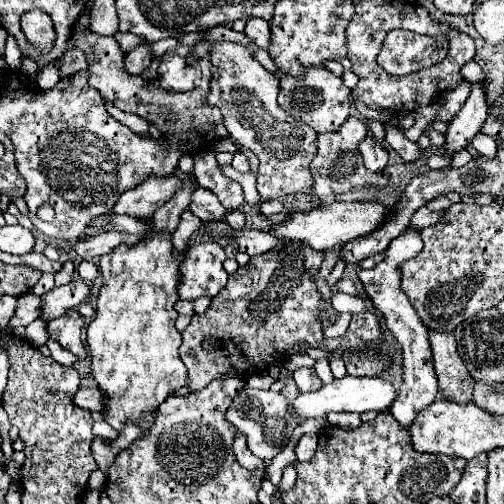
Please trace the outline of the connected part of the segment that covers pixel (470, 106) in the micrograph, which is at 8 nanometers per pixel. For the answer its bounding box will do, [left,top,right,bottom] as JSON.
[444,82,488,158]

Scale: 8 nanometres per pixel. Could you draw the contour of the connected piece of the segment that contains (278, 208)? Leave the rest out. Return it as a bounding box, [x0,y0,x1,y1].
[258,200,284,216]

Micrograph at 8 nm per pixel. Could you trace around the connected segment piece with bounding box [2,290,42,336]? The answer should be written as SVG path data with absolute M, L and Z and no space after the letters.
M32 290L26 292L26 294L22 294L22 296L18 296L16 314L14 314L14 318L10 320L8 330L2 332L2 336L4 336L4 334L10 334L12 328L16 328L16 326L28 326L30 322L38 320L38 318L42 316L42 310L40 310L40 308L42 308L42 298L36 296Z

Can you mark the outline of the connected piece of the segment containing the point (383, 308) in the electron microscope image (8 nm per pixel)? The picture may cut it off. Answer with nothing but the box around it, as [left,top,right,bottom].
[358,232,438,428]

